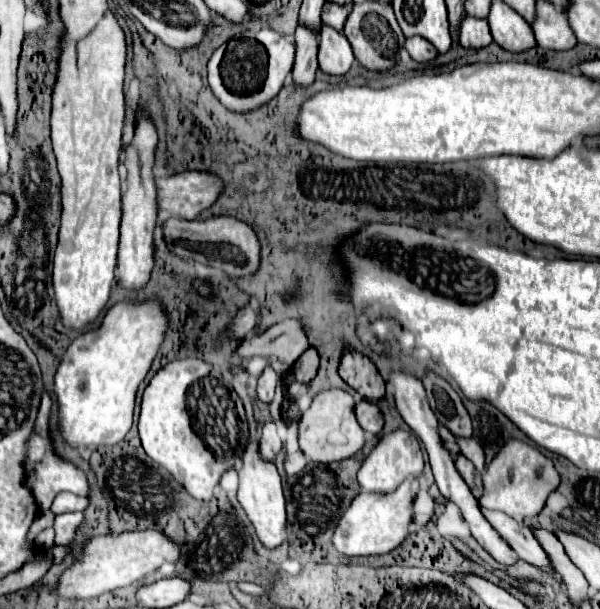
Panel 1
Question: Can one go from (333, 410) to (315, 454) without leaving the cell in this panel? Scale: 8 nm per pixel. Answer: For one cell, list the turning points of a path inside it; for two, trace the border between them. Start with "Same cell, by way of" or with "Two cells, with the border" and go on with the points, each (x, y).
Same cell, by way of (323, 432)

